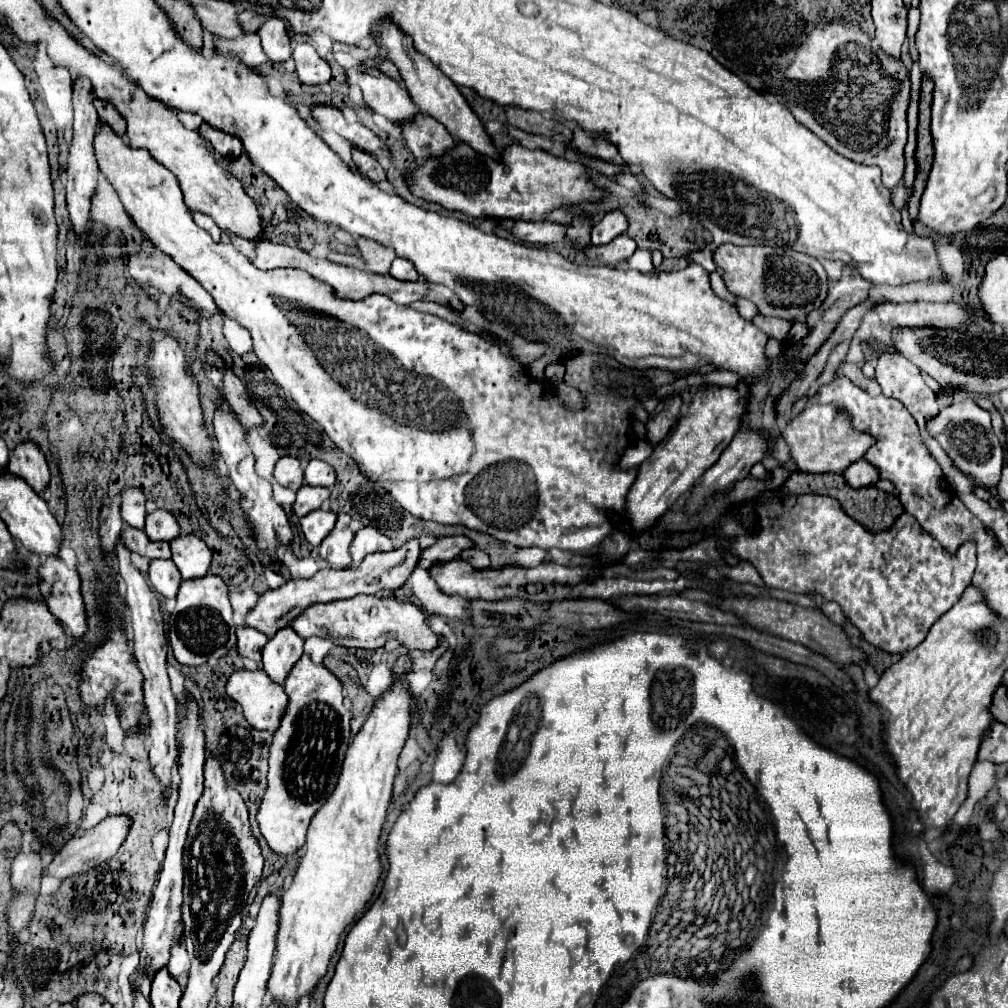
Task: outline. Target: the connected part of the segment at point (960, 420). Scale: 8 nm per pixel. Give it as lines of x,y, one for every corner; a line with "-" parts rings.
968,398
962,402
954,402
948,408
942,408
938,416
926,424
926,430
938,440
938,444
944,448
946,454
950,454
950,458
962,472
974,476
984,486
996,486
1000,482
1002,446
992,430
990,412
982,410
974,400

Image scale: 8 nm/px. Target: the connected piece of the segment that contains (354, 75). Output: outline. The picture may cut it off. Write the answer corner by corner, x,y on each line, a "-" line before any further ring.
358,64
350,70
348,84
356,84
362,90
364,102
390,122
410,122
418,114
410,94
380,70

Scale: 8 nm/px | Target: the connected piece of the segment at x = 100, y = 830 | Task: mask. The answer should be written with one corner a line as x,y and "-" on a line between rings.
110,816
110,818
104,818
100,824
96,824
94,828
90,828
84,836
80,838
70,838
58,852
56,856
52,858
52,862
44,868
44,876
54,876
58,880
66,880
70,876
76,876
76,874
86,874
88,870
100,866
102,862
106,862
108,858
112,858
118,848
122,846
122,842
126,840
126,834
128,834
128,828
130,828
130,818
126,816

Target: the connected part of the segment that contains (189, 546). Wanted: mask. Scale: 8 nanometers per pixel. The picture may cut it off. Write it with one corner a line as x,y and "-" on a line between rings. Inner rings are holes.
178,536
170,542
170,548
172,562
178,566
184,580
194,580
208,574
212,552
198,536

